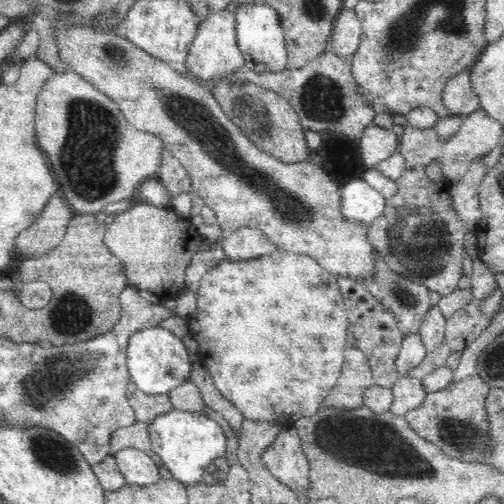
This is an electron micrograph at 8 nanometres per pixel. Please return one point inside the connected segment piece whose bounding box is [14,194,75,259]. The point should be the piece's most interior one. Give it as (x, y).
(50, 227)

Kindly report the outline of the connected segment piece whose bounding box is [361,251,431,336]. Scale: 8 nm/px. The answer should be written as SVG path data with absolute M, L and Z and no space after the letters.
M377 251L376 258L376 275L372 276L372 278L364 278L361 282L366 285L366 289L368 289L382 305L386 306L387 309L390 309L390 311L396 315L398 328L402 331L403 336L410 333L418 333L420 325L428 309L431 307L430 299L428 298L428 294L430 294L429 288L420 283L412 282L406 277L395 274Z

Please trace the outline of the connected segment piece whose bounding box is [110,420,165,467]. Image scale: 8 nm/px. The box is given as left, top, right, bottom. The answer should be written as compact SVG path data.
M137 420L132 426L115 430L111 434L110 455L114 456L119 450L124 448L134 447L148 453L158 467L165 465L152 448L148 425L149 423Z

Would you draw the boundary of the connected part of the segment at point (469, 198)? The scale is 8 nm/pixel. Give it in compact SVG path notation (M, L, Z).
M478 158L476 162L472 162L468 173L464 174L457 183L453 183L449 190L453 203L452 209L458 213L458 217L465 222L470 231L475 231L481 219L479 193L486 173L484 158Z

